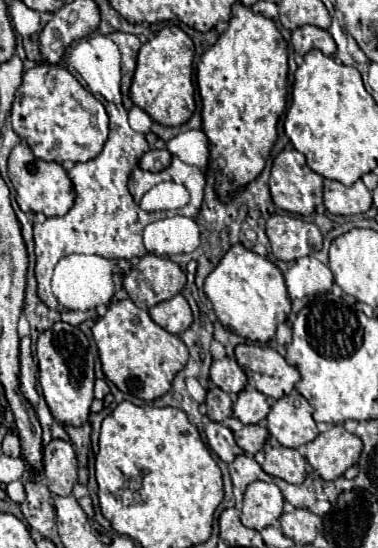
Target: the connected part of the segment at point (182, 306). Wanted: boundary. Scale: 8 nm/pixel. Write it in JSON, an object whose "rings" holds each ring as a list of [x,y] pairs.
{"rings":[[[181,293],[151,307],[149,315],[159,327],[163,327],[165,331],[169,331],[173,335],[181,335],[193,323],[191,307]]]}

